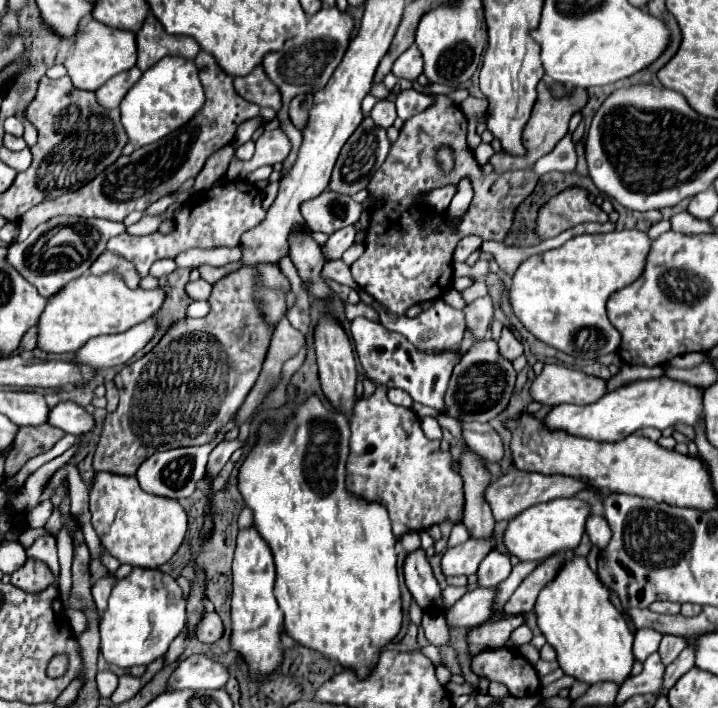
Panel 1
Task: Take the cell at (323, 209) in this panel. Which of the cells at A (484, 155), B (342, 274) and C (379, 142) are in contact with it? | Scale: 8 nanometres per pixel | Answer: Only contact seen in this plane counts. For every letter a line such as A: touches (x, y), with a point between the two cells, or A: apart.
A: apart
B: apart
C: touches (339, 192)

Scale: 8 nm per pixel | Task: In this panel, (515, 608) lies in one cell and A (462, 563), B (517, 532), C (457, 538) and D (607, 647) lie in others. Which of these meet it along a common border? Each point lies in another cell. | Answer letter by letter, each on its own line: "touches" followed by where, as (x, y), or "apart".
A: apart
B: touches (552, 555)
C: apart
D: touches (546, 583)

